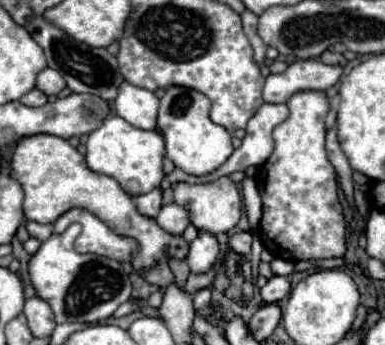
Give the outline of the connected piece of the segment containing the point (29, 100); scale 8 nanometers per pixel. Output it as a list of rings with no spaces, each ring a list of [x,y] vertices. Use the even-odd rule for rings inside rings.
[[[32,89],[32,91],[28,91],[26,95],[22,95],[20,101],[22,101],[24,105],[28,105],[28,107],[40,107],[40,105],[46,105],[48,97],[46,97],[44,93],[40,93],[40,89]]]

